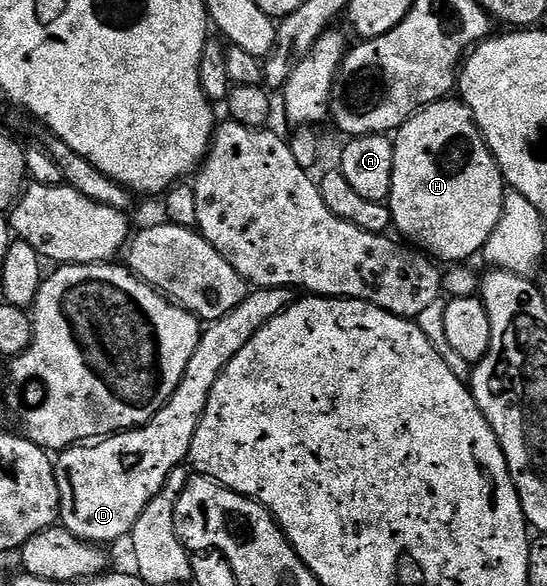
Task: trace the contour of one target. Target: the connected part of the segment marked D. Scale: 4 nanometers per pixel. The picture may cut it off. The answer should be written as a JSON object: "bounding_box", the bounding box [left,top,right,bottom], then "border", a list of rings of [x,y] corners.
{"bounding_box":[54,287,297,545],"border":[[[260,287],[252,292],[252,295],[251,292],[244,294],[243,300],[229,309],[225,317],[212,319],[202,328],[197,349],[193,349],[193,357],[189,357],[189,365],[185,365],[185,373],[177,389],[148,423],[58,452],[54,460],[59,494],[58,522],[66,531],[92,545],[108,545],[107,543],[115,543],[118,539],[126,540],[130,536],[145,505],[149,505],[149,501],[153,501],[155,494],[165,485],[167,474],[190,456],[193,433],[197,433],[197,425],[205,413],[209,393],[213,385],[217,385],[217,377],[221,377],[225,365],[229,365],[229,361],[233,361],[233,357],[237,357],[237,353],[245,349],[245,345],[249,345],[251,338],[265,325],[269,325],[269,321],[273,321],[273,317],[280,315],[297,299],[296,292],[289,287]]]}

